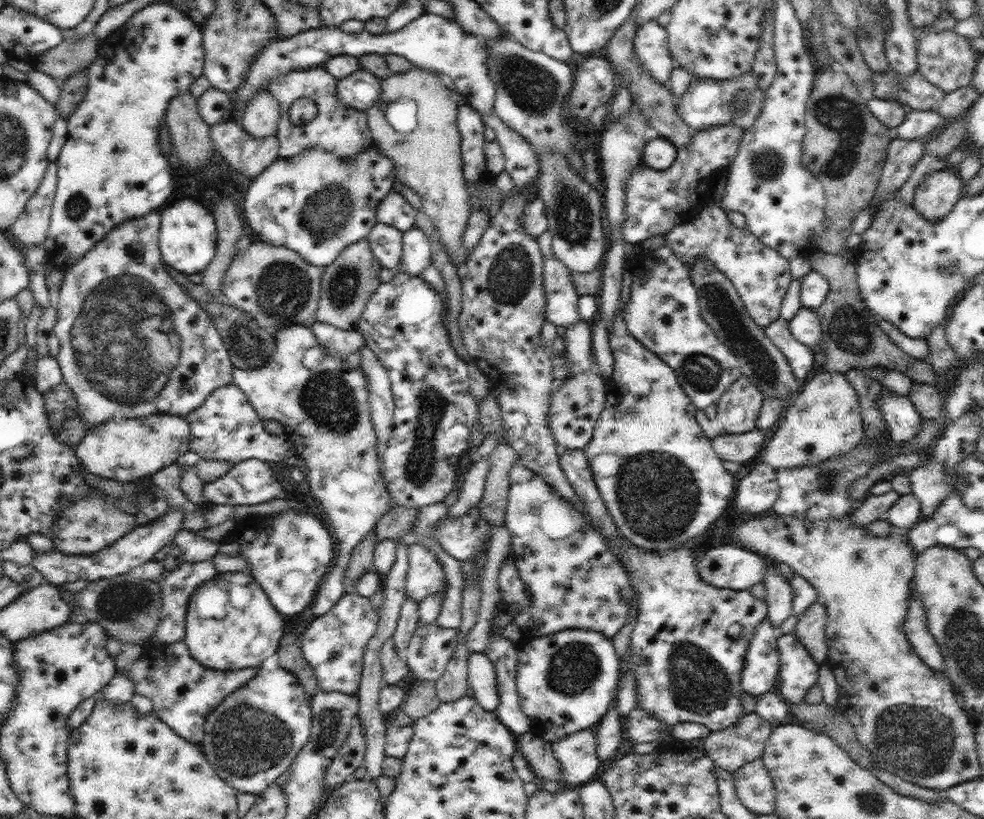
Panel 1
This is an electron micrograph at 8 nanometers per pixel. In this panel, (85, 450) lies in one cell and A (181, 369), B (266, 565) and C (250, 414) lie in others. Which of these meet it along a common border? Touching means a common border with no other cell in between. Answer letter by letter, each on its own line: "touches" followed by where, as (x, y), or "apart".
A: touches (138, 417)
B: apart
C: touches (189, 432)

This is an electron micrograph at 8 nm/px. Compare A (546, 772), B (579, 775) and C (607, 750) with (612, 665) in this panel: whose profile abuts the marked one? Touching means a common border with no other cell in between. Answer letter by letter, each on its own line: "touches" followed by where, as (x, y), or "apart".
A: touches (540, 736)
B: touches (573, 733)
C: touches (603, 715)

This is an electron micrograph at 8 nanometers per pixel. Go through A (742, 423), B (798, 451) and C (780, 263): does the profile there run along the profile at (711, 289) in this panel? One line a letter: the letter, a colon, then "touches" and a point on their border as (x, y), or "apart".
A: touches (754, 384)
B: touches (793, 396)
C: touches (731, 283)

